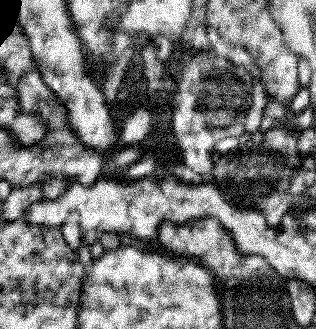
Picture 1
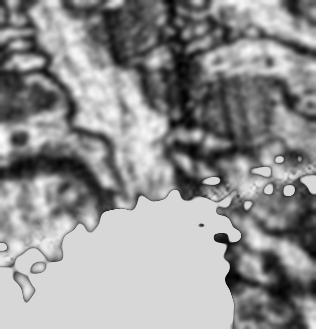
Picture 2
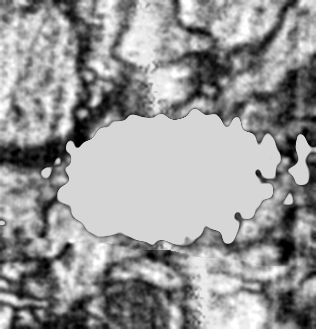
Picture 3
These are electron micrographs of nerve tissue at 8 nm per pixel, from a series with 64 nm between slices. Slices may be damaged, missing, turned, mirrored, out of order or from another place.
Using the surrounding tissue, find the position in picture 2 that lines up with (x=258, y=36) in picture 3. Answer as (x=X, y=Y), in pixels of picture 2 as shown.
(x=263, y=287)

